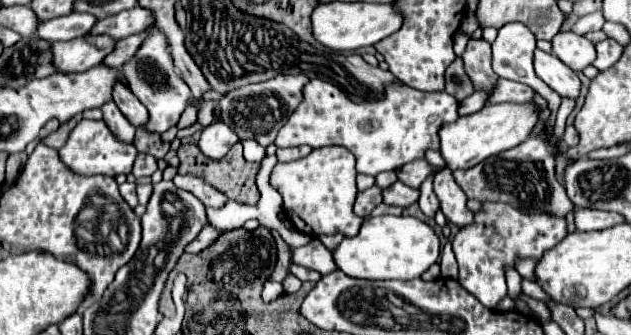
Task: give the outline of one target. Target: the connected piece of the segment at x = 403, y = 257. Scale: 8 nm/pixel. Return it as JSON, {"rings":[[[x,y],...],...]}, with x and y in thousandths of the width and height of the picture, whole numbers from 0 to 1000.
{"rings":[[[586,645],[577,657],[567,704],[545,710],[529,746],[536,800],[577,836],[656,836],[666,830],[697,764],[697,710],[675,663],[656,645]]]}

